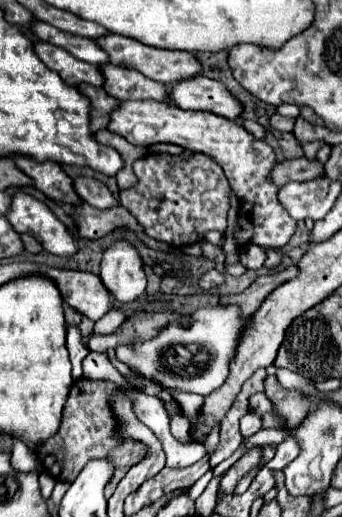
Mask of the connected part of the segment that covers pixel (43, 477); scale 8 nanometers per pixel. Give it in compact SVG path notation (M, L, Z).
M43 471L41 473L42 474L39 476L40 491L43 499L47 501L53 492L56 481L51 475L47 474L47 472Z

